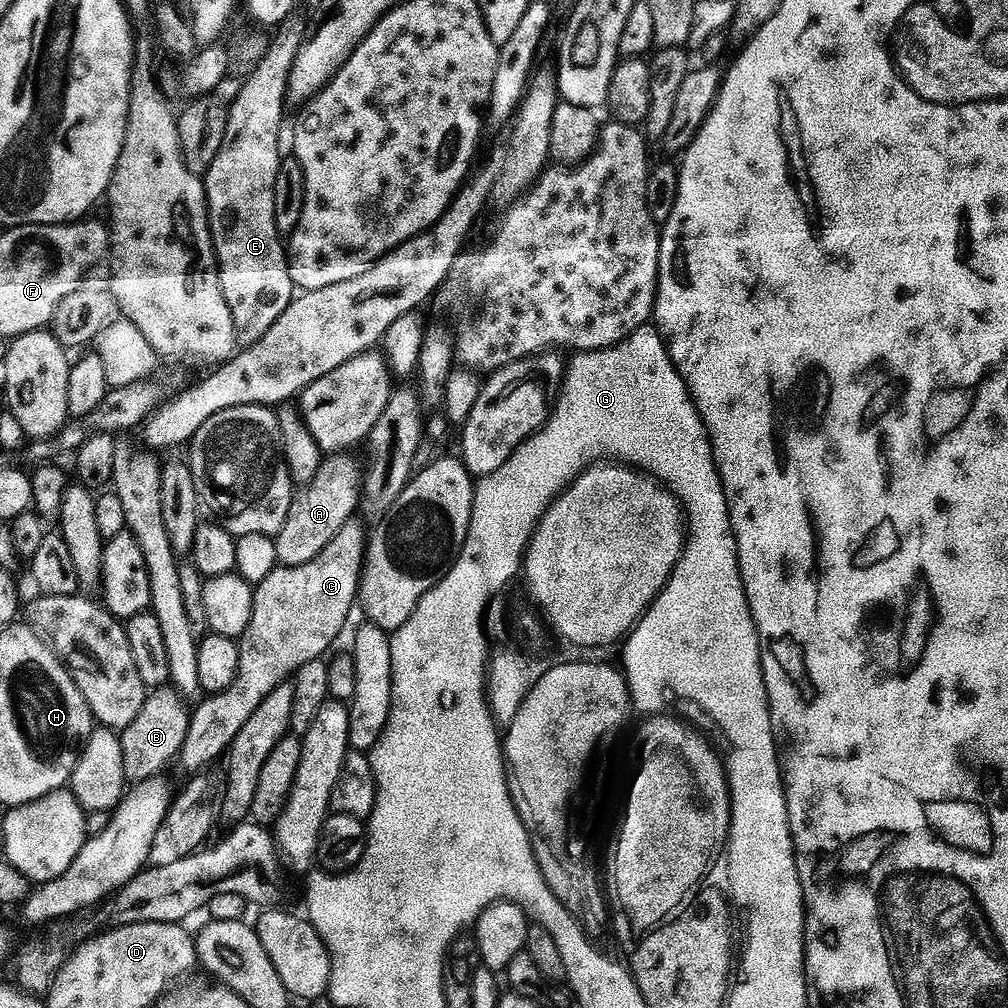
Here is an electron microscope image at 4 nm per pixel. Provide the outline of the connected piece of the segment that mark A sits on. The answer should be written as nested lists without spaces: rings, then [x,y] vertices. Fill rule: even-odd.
[[[332,454],[321,463],[318,474],[303,489],[304,492],[295,497],[290,506],[290,514],[286,518],[286,526],[282,526],[280,535],[275,537],[276,549],[280,564],[285,568],[302,566],[326,546],[353,519],[356,503],[362,500],[362,469],[352,454]]]

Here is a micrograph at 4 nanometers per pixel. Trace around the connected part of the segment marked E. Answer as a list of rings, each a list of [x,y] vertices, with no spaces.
[[[303,11],[291,12],[275,29],[276,41],[269,46],[254,64],[256,73],[240,88],[233,98],[228,125],[225,127],[224,144],[217,157],[203,173],[204,189],[208,199],[208,225],[212,228],[212,241],[216,247],[216,258],[220,262],[220,281],[234,314],[236,339],[241,345],[258,342],[290,306],[294,297],[294,285],[288,269],[288,254],[282,239],[280,225],[276,222],[276,183],[282,153],[280,153],[280,127],[284,124],[284,102],[288,95],[288,79],[296,61],[298,50],[306,39]]]

